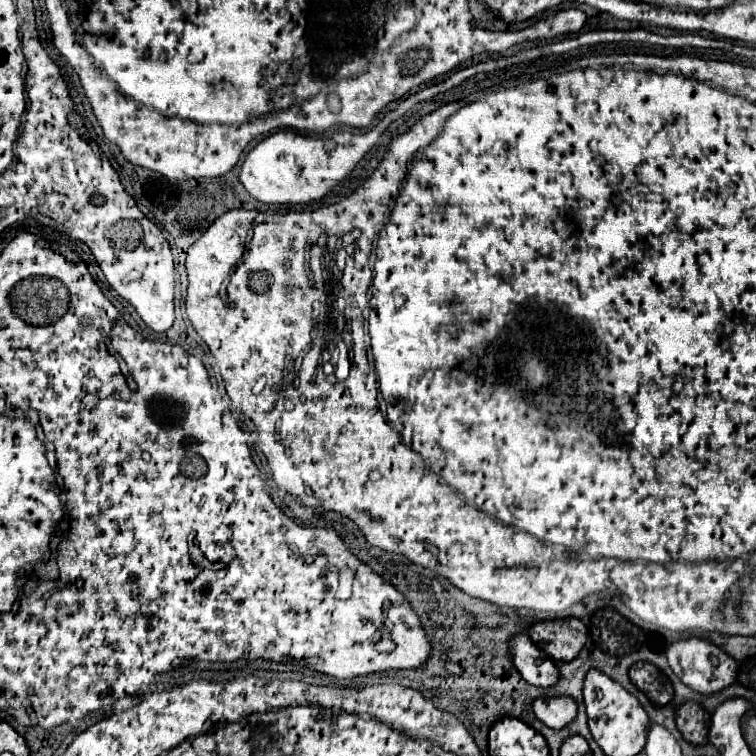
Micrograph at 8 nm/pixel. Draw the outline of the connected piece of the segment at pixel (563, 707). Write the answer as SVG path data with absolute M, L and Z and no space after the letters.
M547 696L535 698L535 716L549 728L563 728L577 714L577 702L569 696Z

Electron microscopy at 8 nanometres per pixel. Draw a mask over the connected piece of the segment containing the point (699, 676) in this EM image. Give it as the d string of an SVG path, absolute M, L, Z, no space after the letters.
M687 638L687 640L677 640L671 642L665 650L667 660L671 670L693 690L703 692L703 694L711 694L711 692L719 692L725 686L729 686L729 682L735 680L735 660L723 652L719 646L715 646L709 640L703 638Z

